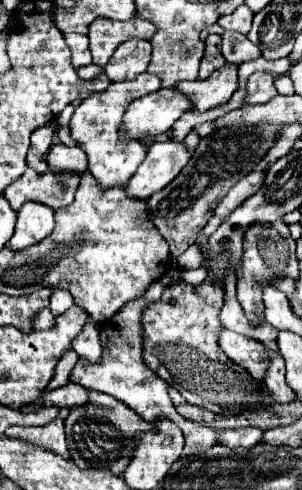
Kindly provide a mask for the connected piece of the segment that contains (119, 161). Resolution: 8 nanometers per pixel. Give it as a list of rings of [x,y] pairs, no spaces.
[[[145,71],[145,73],[141,73],[133,81],[111,83],[109,89],[105,89],[105,91],[101,91],[97,95],[87,97],[75,109],[75,113],[71,117],[71,125],[69,125],[71,127],[71,135],[79,143],[79,147],[87,153],[87,157],[89,157],[89,167],[87,169],[97,179],[97,183],[99,183],[99,187],[103,191],[119,187],[119,185],[125,185],[125,181],[129,181],[129,177],[137,171],[139,163],[145,159],[147,147],[139,143],[139,151],[133,151],[131,145],[129,145],[131,141],[121,143],[121,139],[117,135],[117,129],[119,129],[119,125],[123,121],[123,113],[125,113],[127,105],[131,103],[131,99],[149,95],[149,93],[153,93],[157,89],[161,89],[161,79],[155,77],[153,73],[149,75]]]

